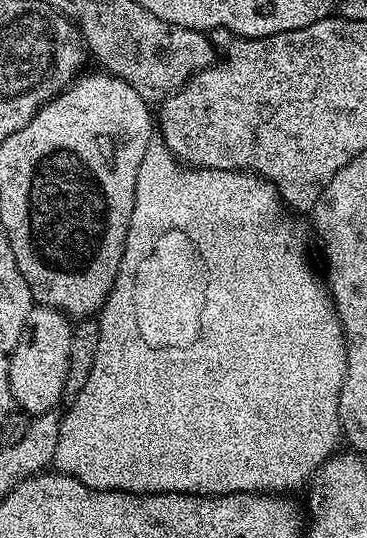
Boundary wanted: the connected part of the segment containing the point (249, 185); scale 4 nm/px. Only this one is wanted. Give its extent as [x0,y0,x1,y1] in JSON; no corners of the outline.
[54,140,347,496]

